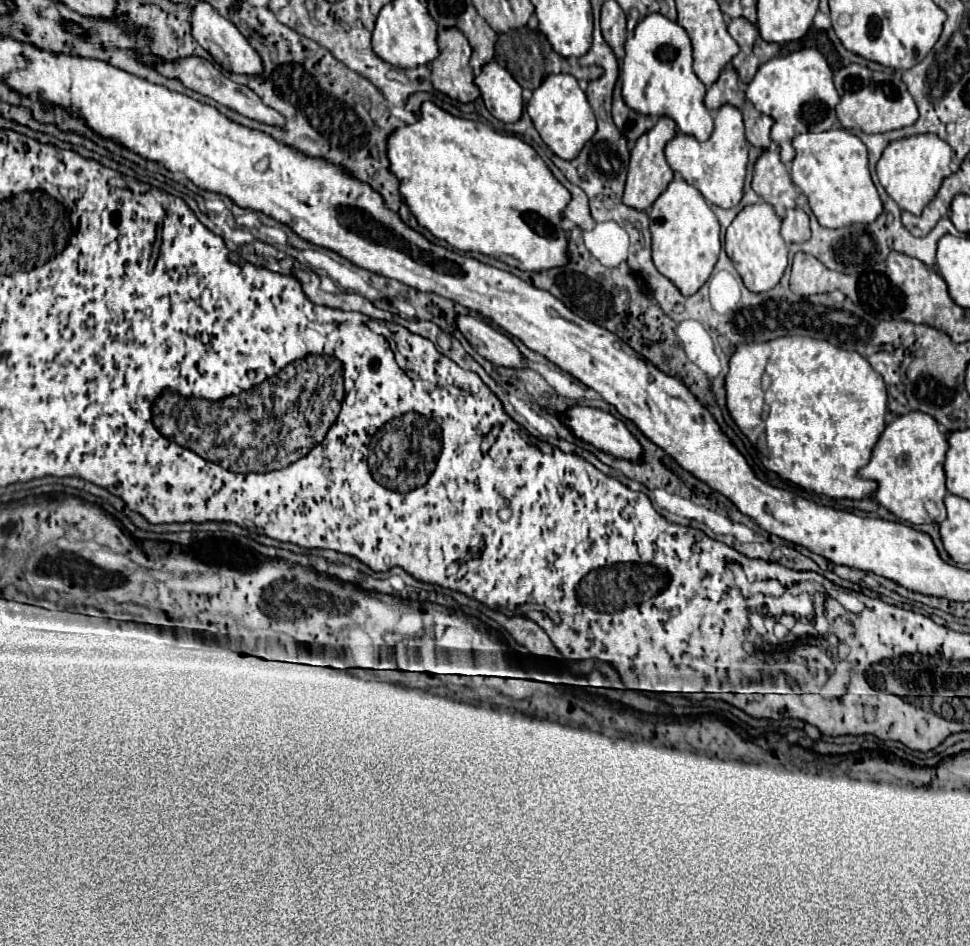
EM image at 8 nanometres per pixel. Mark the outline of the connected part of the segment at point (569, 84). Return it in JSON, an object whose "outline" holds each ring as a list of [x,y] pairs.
{"outline":[[[565,73],[549,75],[535,91],[531,101],[527,103],[527,113],[533,119],[535,129],[539,131],[543,143],[561,159],[575,159],[579,149],[593,137],[595,133],[595,115],[591,105],[587,103],[585,93],[577,85],[577,79]]]}

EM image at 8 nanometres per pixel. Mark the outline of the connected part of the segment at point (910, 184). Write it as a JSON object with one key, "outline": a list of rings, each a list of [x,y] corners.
{"outline":[[[913,135],[907,139],[891,141],[879,163],[877,163],[877,177],[887,195],[903,209],[913,215],[919,215],[923,207],[935,199],[935,193],[941,187],[941,181],[952,174],[951,147],[941,141],[937,135]]]}

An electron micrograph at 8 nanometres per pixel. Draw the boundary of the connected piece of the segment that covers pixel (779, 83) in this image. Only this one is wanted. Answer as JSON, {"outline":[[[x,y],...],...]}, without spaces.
{"outline":[[[804,47],[763,63],[753,81],[747,85],[745,93],[759,113],[773,119],[771,139],[779,145],[781,161],[785,165],[795,157],[795,149],[791,145],[795,135],[807,131],[827,131],[833,127],[833,123],[837,123],[835,105],[839,103],[839,95],[833,87],[833,73],[825,57],[814,48]]]}

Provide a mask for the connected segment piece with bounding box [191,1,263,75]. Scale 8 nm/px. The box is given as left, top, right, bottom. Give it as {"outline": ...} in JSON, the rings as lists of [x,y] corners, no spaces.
{"outline":[[[197,3],[191,15],[191,25],[193,25],[193,37],[195,41],[211,53],[211,57],[221,65],[223,71],[231,73],[241,73],[241,75],[259,75],[263,73],[263,61],[259,61],[259,53],[251,49],[249,41],[237,31],[237,27],[221,17],[209,3]]]}

